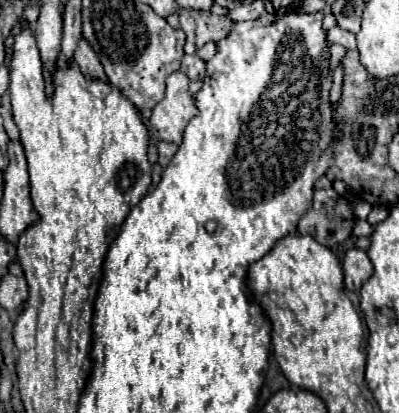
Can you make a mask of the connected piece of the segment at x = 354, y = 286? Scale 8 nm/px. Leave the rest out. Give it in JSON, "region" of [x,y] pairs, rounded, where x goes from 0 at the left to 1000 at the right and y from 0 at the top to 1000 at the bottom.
{"region":[[[897,600],[867,610],[857,649],[862,649],[862,692],[882,707],[897,707],[902,692],[932,668],[937,654],[922,615]]]}

